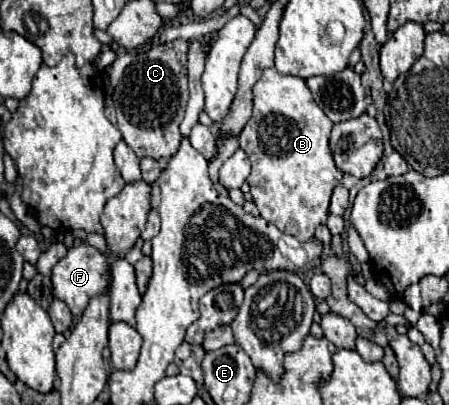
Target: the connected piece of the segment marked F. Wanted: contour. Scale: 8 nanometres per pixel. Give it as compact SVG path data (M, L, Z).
M82 243L80 247L68 249L68 253L52 269L54 297L64 301L72 315L80 317L84 313L90 297L94 297L94 295L98 295L100 291L106 289L108 277L104 275L104 271L106 271L106 257L98 249L90 247L88 243Z

